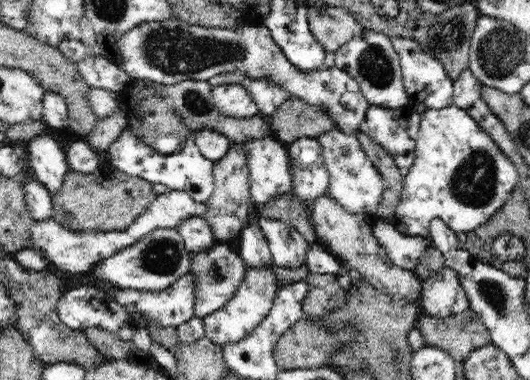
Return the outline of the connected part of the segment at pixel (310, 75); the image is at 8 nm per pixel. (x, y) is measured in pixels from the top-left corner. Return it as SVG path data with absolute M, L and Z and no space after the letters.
M172 17L166 21L143 23L122 33L116 39L116 47L122 69L132 78L174 85L186 80L208 81L219 73L240 70L250 78L266 78L288 90L291 97L322 108L334 120L335 127L347 127L353 132L364 130L369 103L359 83L336 66L300 71L283 55L261 19L258 24L242 24L230 29L190 25Z

